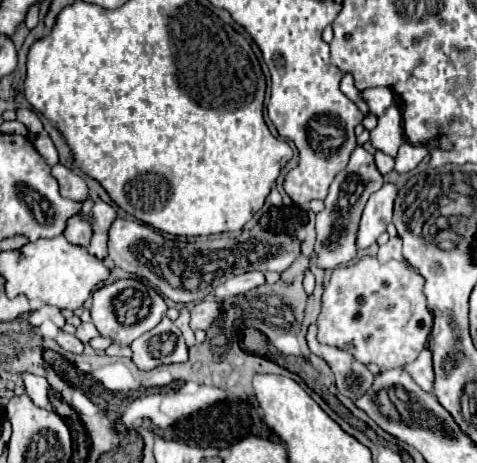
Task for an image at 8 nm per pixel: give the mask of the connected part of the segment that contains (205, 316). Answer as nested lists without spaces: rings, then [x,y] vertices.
[[[202,300],[202,302],[194,304],[192,320],[190,320],[192,330],[208,330],[214,324],[214,320],[220,316],[220,312],[222,312],[222,302]]]

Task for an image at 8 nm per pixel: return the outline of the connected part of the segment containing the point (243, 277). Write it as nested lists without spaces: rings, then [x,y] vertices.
[[[246,272],[246,274],[240,274],[240,276],[234,276],[230,280],[226,280],[224,284],[220,284],[216,290],[214,290],[214,296],[220,298],[220,296],[236,296],[236,294],[244,294],[256,286],[264,284],[264,274],[262,272]]]

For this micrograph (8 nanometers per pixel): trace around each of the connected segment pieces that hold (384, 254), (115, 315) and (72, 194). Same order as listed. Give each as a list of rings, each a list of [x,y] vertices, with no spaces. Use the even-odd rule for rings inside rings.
[[[400,236],[390,238],[384,246],[380,246],[380,250],[378,250],[378,260],[380,260],[380,262],[388,262],[388,260],[400,260],[400,262],[404,262]]]
[[[116,280],[112,284],[104,284],[102,288],[96,288],[92,292],[92,322],[98,328],[98,332],[104,338],[114,340],[120,346],[128,346],[132,340],[136,340],[138,336],[142,336],[144,332],[152,330],[166,314],[168,306],[164,302],[164,298],[150,288],[148,284],[144,284],[142,280]]]
[[[56,164],[52,168],[52,176],[58,180],[60,194],[64,198],[80,200],[80,202],[84,202],[88,198],[88,188],[86,188],[84,180],[78,174],[74,174],[70,168],[66,168],[64,164]]]

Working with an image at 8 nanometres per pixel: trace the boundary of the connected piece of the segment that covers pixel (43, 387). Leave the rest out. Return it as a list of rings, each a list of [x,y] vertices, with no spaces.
[[[24,374],[22,380],[24,380],[26,394],[32,398],[34,406],[52,408],[52,406],[50,406],[50,400],[48,400],[48,382],[46,382],[46,378],[34,376],[34,374]]]

